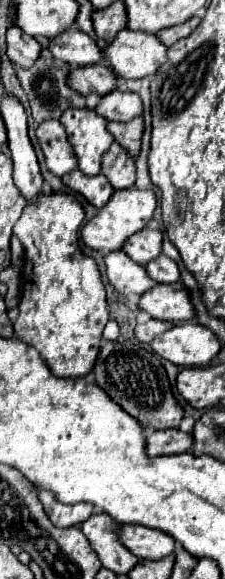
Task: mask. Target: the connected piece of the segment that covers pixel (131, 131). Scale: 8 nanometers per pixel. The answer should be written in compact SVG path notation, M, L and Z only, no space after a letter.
M137 116L137 120L129 120L129 122L109 122L107 130L117 138L117 142L131 156L139 154L141 134L143 134L143 118L141 116Z

